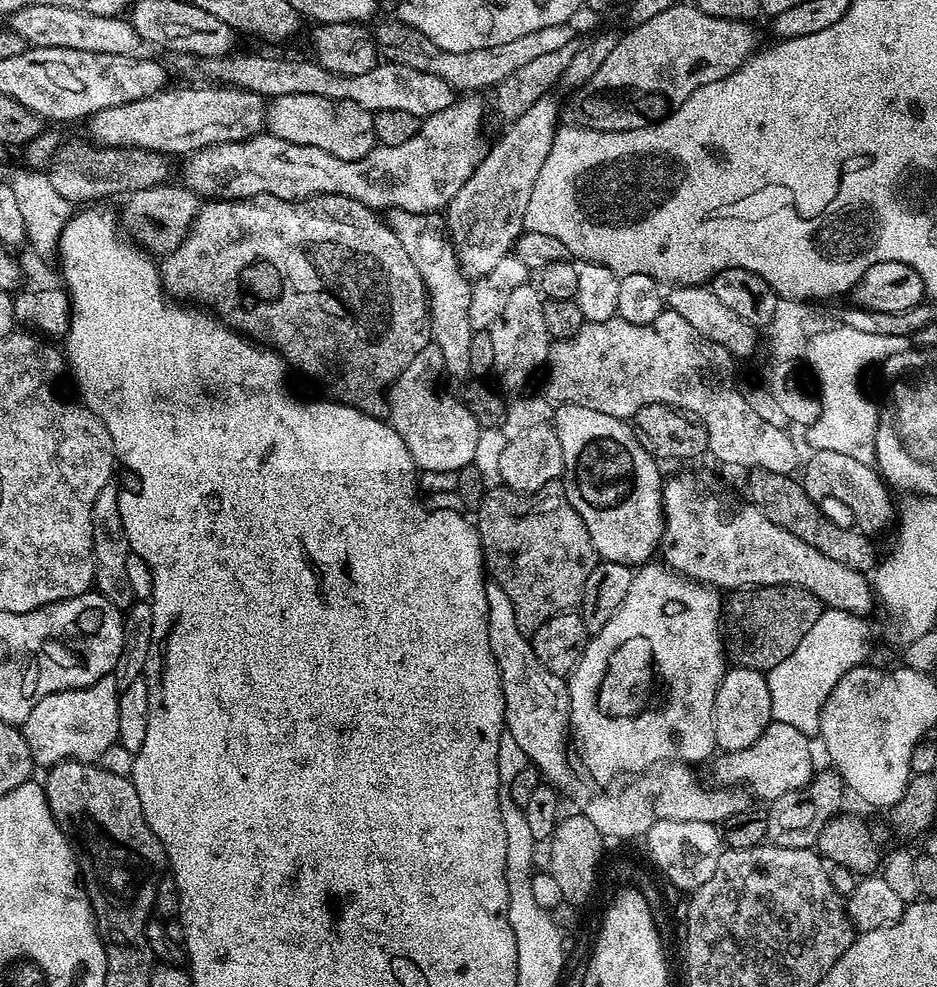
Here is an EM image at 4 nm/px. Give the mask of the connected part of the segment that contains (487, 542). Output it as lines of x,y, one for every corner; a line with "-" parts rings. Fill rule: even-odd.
551,480
544,488
531,494
513,492
511,488
503,486
489,487
484,493
479,508
475,509
474,523
476,533
480,536
480,545
484,551
484,566
487,575
495,584
502,586
502,590
506,590
506,598
510,598
510,606
514,606
514,618
518,618
518,630
522,630
526,634
534,633
538,630
538,626
542,626
542,622
554,618
559,612
567,612
579,605
582,590
586,586
586,578
590,578
590,570
594,570
594,566
598,563
598,557
590,542
590,530
586,530
586,522
582,522
580,515
570,506
568,497
564,495
564,485
560,480

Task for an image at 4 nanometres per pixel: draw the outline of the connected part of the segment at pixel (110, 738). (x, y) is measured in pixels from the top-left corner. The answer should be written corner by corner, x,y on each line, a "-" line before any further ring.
109,674
85,688
67,688
54,694
46,694
30,710
24,719
22,731
26,738
26,746
30,746
33,765
51,766
61,764
64,760
81,760
83,764
103,761
103,756
119,741
118,734
118,702
120,693
116,687
115,675

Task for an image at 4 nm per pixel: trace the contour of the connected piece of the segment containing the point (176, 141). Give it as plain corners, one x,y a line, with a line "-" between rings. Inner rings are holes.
190,86
194,88
171,88
155,92
153,96
138,98
134,102
126,102
118,106
110,106
106,110
98,110
87,117
87,139
99,148
141,148
147,152
163,152
170,158
187,157
211,144
225,144
249,140
252,136
261,135
265,131
265,101
257,92
245,88
229,88
227,86

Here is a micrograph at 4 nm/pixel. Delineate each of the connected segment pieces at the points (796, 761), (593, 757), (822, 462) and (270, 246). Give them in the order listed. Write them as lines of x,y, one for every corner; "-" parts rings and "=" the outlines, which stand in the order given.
773,722
766,726
762,738
758,738
754,746
746,746
746,750
720,752
711,761
712,776
720,783
717,785
725,789
741,788
753,797
761,796
764,802
771,802
790,790
805,788
812,780
814,767
812,768
812,756
808,753
808,744
809,737
804,736
802,730
786,726
786,722
=
649,562
635,569
630,590
626,593
626,598
622,598
622,606
618,606
614,618
610,618
610,622
606,622
606,626
602,626
602,630
589,639
578,666
566,680
568,723
571,735
574,737
574,748
584,755
584,764
594,775
612,776
623,768
648,770
653,766
663,766
669,762
683,762
692,766
695,765
695,760
706,759
707,761
713,755
716,748
714,734
716,695
726,671
726,640
722,635
722,596
721,600
720,596
721,593
717,589
706,584
697,584
695,580
690,580
679,572
673,572
671,568
660,562
=
815,450
811,453
812,457
803,465
804,476
802,475
802,483
805,494
811,500
819,502
824,498
838,498
845,506
850,506
854,513
857,525
865,533
880,532
892,520
892,496
889,485
880,475
879,471
872,464
862,462
858,458
849,458
847,454
838,454
835,450
=
319,195
309,196
306,200
283,200
282,198
274,198
273,196
251,196
250,198
242,198
241,200
212,198
207,202
201,203
198,214
194,218
194,222
190,226
190,230
186,234
184,241
169,256
165,256
159,261
160,283
164,285
164,290
168,293
169,297
175,298
180,302
191,302
193,305
203,306
207,311
223,320
228,327
235,328
241,336
247,336
253,341
271,348
272,351
280,353
295,371
297,368
302,375
309,376
316,384
321,384
328,391
325,393
331,399
338,400
342,404
349,404
354,410
362,410
362,414
366,414
367,416
383,417
386,412
386,393
388,389
400,377
402,370
406,370
406,366
410,366
410,362
414,362
414,358
430,343
430,321
428,319
428,293
424,290
422,274
418,274
418,269
414,267
414,262
410,258
410,254
406,254
406,250
402,250
402,242
398,242
398,234
394,234
394,230
388,225
387,219
380,217
379,220
376,216
379,215
373,209
367,208
362,202
358,202
349,196

